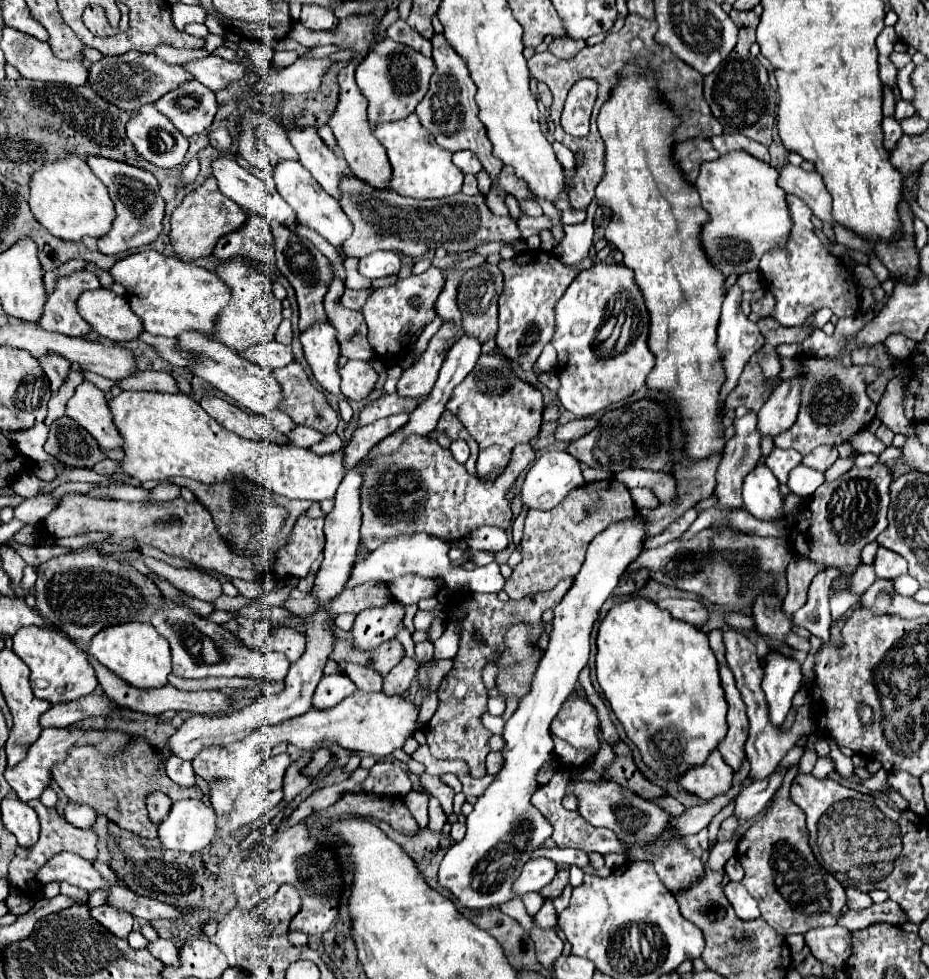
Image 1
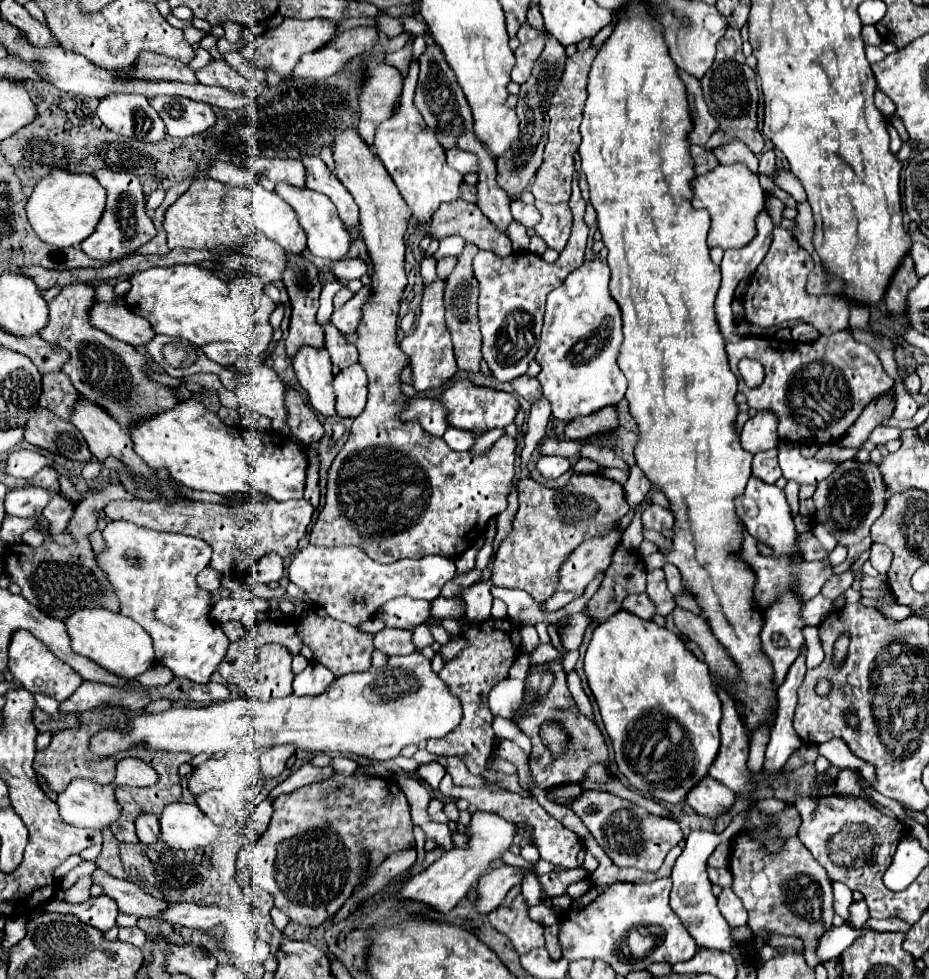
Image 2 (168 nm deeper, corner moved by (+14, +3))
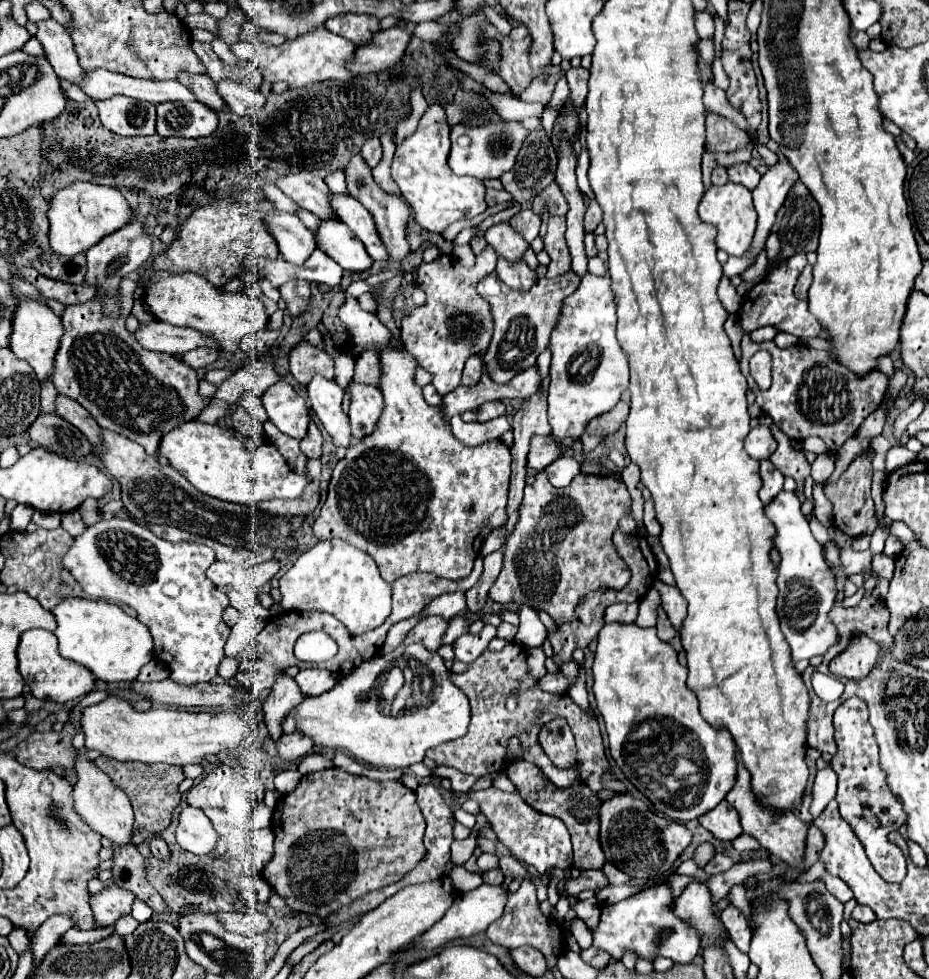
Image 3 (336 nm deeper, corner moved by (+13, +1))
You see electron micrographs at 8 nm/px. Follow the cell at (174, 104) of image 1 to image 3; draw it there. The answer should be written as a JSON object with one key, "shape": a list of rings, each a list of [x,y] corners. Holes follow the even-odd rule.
{"shape":[[[163,102],[157,104],[157,134],[201,138],[217,128],[217,114],[199,102]]]}

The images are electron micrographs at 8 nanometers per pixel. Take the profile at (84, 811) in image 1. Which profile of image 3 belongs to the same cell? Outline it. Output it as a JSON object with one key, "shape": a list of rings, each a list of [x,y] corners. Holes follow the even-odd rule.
{"shape":[[[75,748],[75,770],[77,770],[77,782],[75,782],[75,810],[81,814],[81,818],[97,830],[101,836],[113,840],[115,846],[133,846],[133,810],[131,802],[125,792],[119,790],[119,786],[113,784],[113,780],[101,772],[95,762],[87,756],[87,748]]]}

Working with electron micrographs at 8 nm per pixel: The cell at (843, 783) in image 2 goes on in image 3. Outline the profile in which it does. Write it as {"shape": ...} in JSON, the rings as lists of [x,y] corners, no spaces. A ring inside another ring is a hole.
{"shape":[[[847,698],[839,704],[833,716],[837,754],[831,758],[831,768],[839,778],[837,802],[843,820],[853,828],[859,842],[863,844],[873,868],[887,882],[901,882],[907,874],[907,860],[903,852],[889,842],[889,832],[899,830],[907,822],[907,814],[901,800],[889,790],[885,772],[879,766],[879,746],[869,724],[869,710],[861,698]]]}

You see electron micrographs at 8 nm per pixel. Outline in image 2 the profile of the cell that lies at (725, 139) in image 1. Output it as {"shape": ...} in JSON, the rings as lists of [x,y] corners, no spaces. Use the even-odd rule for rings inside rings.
{"shape":[[[730,140],[718,148],[712,150],[714,156],[722,162],[722,164],[734,164],[734,162],[742,162],[746,164],[752,172],[756,172],[758,168],[758,158],[754,152],[750,152],[750,148],[746,144],[740,144],[740,140]]]}

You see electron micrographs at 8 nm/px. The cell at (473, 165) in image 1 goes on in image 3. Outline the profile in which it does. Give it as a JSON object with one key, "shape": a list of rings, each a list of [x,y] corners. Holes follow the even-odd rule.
{"shape":[[[491,122],[485,126],[455,126],[451,130],[451,154],[449,166],[459,176],[473,176],[479,180],[501,178],[515,164],[521,144],[529,136],[529,130],[521,122]]]}

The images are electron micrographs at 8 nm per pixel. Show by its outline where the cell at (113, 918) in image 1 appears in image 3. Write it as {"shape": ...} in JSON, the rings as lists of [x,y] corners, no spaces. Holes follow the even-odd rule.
{"shape":[[[107,886],[99,894],[91,898],[91,910],[95,916],[95,922],[101,926],[115,924],[121,916],[131,914],[131,904],[137,896],[131,890],[119,888],[119,886]]]}

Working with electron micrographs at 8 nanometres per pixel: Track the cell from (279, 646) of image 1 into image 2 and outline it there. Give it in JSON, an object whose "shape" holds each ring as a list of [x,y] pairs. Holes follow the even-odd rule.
{"shape":[[[264,644],[256,650],[254,658],[254,678],[250,694],[256,700],[268,702],[270,698],[280,698],[292,694],[294,672],[290,668],[292,654],[282,644]]]}

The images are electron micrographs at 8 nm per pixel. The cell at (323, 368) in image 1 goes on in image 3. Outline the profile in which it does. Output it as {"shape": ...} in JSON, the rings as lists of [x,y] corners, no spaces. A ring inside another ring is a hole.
{"shape":[[[315,374],[307,386],[307,392],[311,408],[319,416],[323,428],[329,432],[333,444],[337,448],[351,448],[355,444],[355,438],[351,434],[349,418],[341,408],[341,386],[337,386],[333,380],[325,380],[319,374]]]}

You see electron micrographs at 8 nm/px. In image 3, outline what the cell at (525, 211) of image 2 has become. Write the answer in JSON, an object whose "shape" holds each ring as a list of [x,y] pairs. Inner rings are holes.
{"shape":[[[523,208],[519,214],[515,214],[511,218],[511,228],[521,234],[527,242],[533,242],[539,234],[539,228],[541,228],[541,218],[531,210],[531,208]]]}

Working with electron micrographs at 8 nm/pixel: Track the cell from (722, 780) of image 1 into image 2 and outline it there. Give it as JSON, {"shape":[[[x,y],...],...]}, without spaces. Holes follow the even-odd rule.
{"shape":[[[706,776],[706,780],[702,780],[700,784],[696,784],[688,796],[686,802],[700,814],[714,818],[726,810],[732,808],[734,804],[734,796],[732,792],[728,792],[728,788],[724,788],[724,784],[712,780],[710,776]]]}

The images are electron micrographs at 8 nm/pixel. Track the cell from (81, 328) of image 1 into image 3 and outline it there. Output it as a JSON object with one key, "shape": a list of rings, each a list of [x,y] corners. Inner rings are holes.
{"shape":[[[123,278],[119,288],[123,314],[119,318],[105,318],[97,300],[65,308],[61,320],[65,334],[55,360],[53,384],[59,394],[77,400],[101,428],[123,434],[139,442],[149,455],[155,455],[167,430],[197,418],[209,406],[209,398],[199,396],[193,368],[183,366],[169,354],[141,348],[135,336],[125,330],[135,288],[135,280]]]}

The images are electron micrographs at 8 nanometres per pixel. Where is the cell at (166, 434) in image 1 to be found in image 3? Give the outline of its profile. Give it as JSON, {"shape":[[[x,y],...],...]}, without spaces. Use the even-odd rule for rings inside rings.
{"shape":[[[197,420],[183,422],[179,428],[163,436],[159,452],[177,468],[199,492],[235,504],[259,504],[275,498],[299,498],[307,480],[297,476],[269,442],[253,442],[217,424],[201,424]]]}

